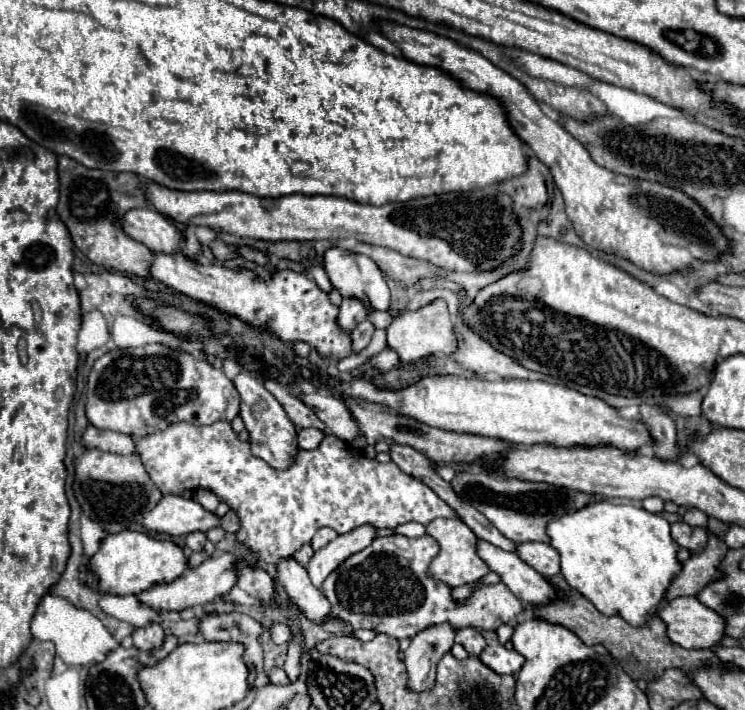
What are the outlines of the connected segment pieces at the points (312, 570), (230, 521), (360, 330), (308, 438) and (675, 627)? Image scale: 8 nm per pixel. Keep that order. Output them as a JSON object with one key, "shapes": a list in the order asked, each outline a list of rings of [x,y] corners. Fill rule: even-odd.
{"shapes":[[[[357,527],[355,531],[351,531],[351,535],[337,535],[327,547],[319,549],[307,563],[307,573],[313,585],[321,587],[321,583],[335,567],[339,567],[347,557],[371,545],[373,539],[375,539],[373,527]]],[[[230,510],[222,517],[220,527],[228,533],[235,533],[239,530],[239,520],[233,511]]],[[[369,319],[361,321],[359,327],[355,327],[355,331],[351,333],[351,339],[353,339],[353,351],[365,349],[365,347],[369,345],[371,337],[373,337],[373,331],[375,331],[375,327],[373,327],[373,323],[371,323]]],[[[309,427],[309,429],[301,429],[297,433],[297,441],[299,441],[299,449],[315,449],[319,447],[319,443],[323,441],[323,431],[315,429],[315,427]]],[[[677,597],[659,607],[657,617],[667,625],[667,637],[685,649],[709,649],[723,637],[723,619],[695,597]]]]}

